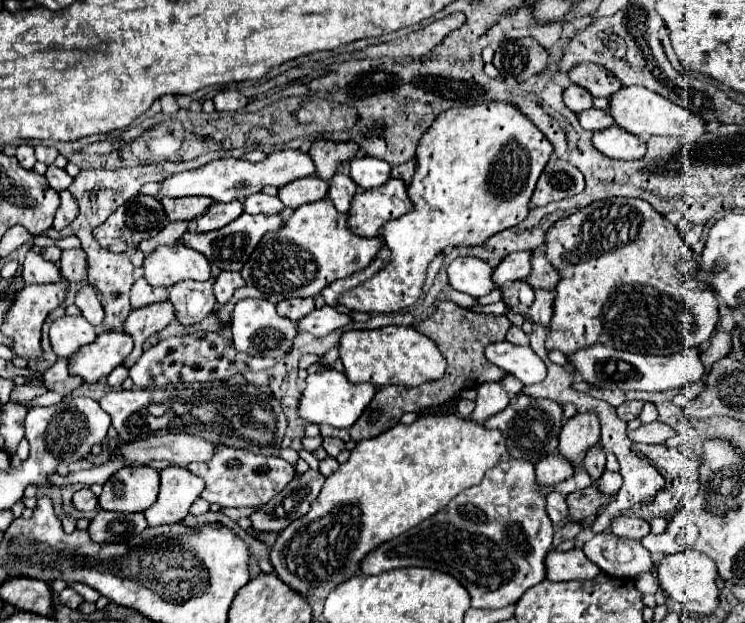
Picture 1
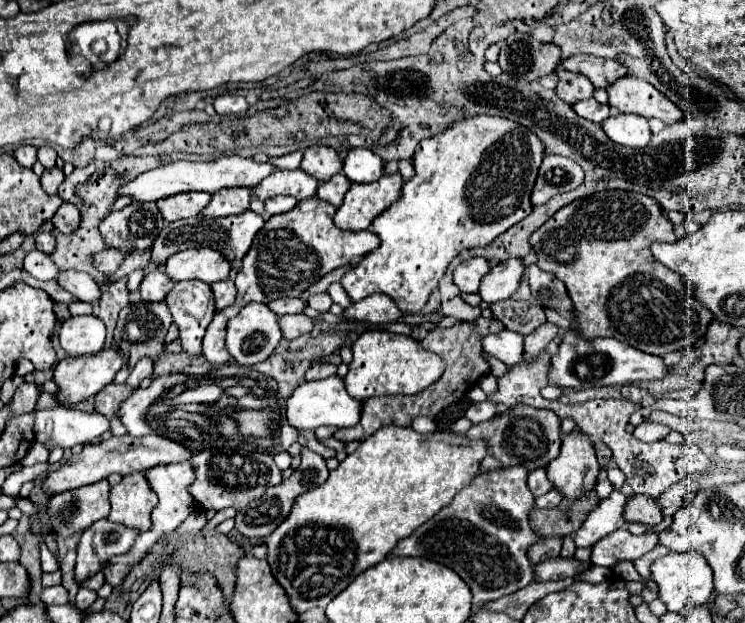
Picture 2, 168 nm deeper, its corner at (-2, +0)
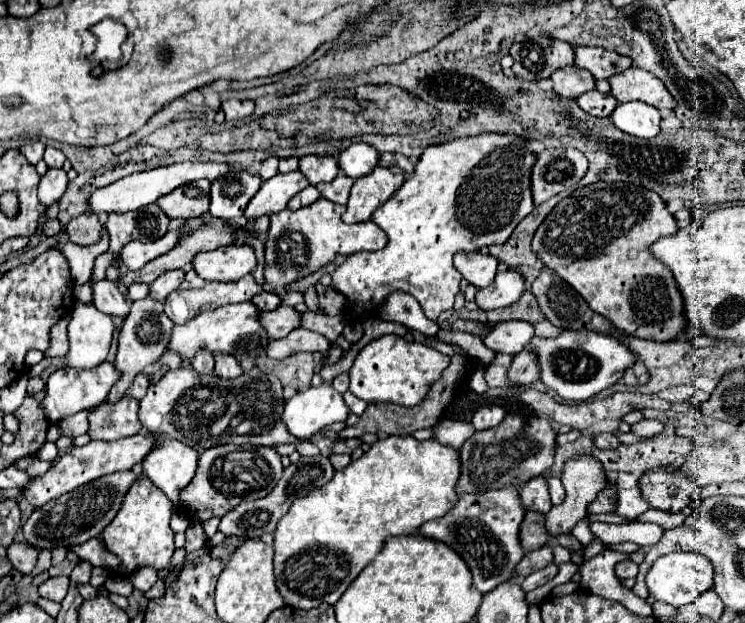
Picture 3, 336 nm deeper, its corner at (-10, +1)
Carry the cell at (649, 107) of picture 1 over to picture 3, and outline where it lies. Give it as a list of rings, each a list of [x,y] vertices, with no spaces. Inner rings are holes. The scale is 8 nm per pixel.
[[[631,66],[615,76],[609,78],[611,84],[611,94],[619,102],[629,102],[629,100],[643,100],[659,110],[673,110],[675,100],[667,92],[665,84],[651,72],[645,72],[637,66]]]

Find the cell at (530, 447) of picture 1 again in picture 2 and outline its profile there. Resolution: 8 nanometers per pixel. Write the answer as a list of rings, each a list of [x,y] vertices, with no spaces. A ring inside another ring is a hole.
[[[515,405],[503,415],[495,415],[493,419],[487,419],[483,423],[473,425],[467,433],[469,439],[485,437],[489,439],[489,453],[481,463],[481,471],[493,471],[503,469],[511,465],[523,465],[529,471],[547,467],[561,449],[561,421],[551,409],[535,409],[531,405]]]

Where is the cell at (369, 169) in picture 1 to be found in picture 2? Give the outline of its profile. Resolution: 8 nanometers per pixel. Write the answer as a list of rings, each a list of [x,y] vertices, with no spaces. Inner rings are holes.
[[[351,149],[343,161],[343,173],[353,183],[373,183],[383,175],[383,159],[369,149]]]

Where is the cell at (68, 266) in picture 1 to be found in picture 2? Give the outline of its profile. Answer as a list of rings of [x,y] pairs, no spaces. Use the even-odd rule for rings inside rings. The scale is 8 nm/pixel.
[[[109,247],[109,249],[101,251],[101,253],[95,253],[95,255],[91,257],[91,263],[93,263],[93,267],[97,267],[97,271],[109,275],[109,273],[113,273],[113,271],[119,267],[119,263],[123,261],[125,255],[127,255],[127,253]]]

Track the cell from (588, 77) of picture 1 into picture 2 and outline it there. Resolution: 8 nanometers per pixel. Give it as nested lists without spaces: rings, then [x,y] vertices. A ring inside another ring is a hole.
[[[575,55],[571,59],[565,59],[561,67],[565,67],[567,71],[585,75],[593,83],[595,89],[607,89],[617,79],[627,75],[627,69],[621,63],[613,59],[591,57],[591,55]]]

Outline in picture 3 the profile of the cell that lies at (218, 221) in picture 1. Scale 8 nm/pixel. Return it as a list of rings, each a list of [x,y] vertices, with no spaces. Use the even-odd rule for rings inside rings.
[[[229,170],[211,182],[211,208],[209,212],[223,220],[239,220],[245,206],[261,188],[261,178],[247,170]]]

